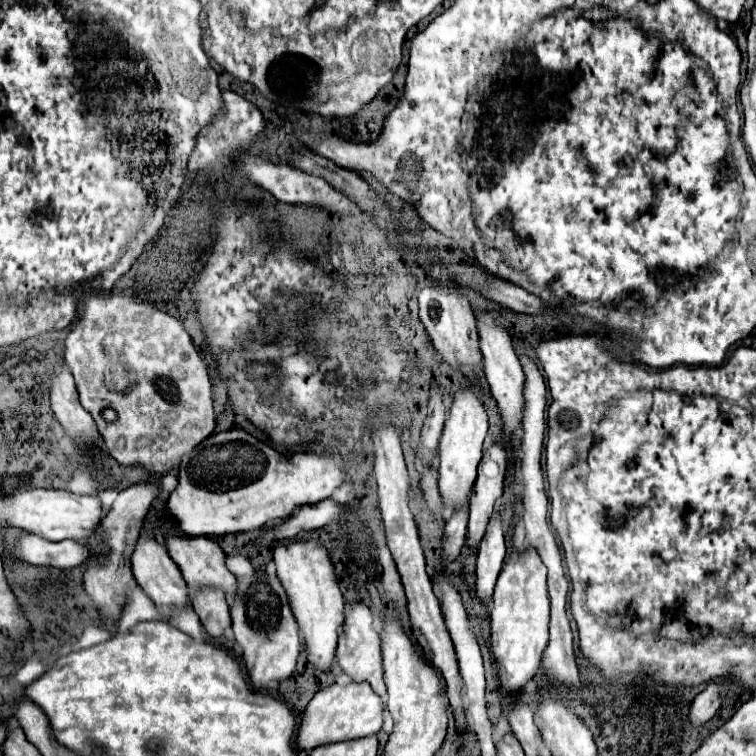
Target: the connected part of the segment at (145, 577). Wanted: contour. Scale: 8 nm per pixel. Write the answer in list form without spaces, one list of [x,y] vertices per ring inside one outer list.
[[[140,532],[136,544],[134,544],[134,552],[130,556],[130,564],[132,564],[132,572],[136,582],[144,588],[144,592],[154,600],[154,604],[158,606],[158,610],[168,616],[172,606],[184,606],[188,602],[188,586],[182,580],[182,574],[176,566],[176,562],[170,558],[168,550],[164,544],[156,542],[152,536],[148,536],[146,532]]]

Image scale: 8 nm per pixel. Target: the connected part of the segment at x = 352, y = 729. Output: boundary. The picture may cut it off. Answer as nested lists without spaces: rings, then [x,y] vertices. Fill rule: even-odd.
[[[350,682],[344,686],[332,684],[316,692],[310,704],[306,706],[298,732],[298,746],[304,750],[312,750],[312,746],[320,746],[320,744],[378,734],[384,724],[384,714],[386,714],[386,706],[382,704],[382,698],[372,690],[368,682]]]

